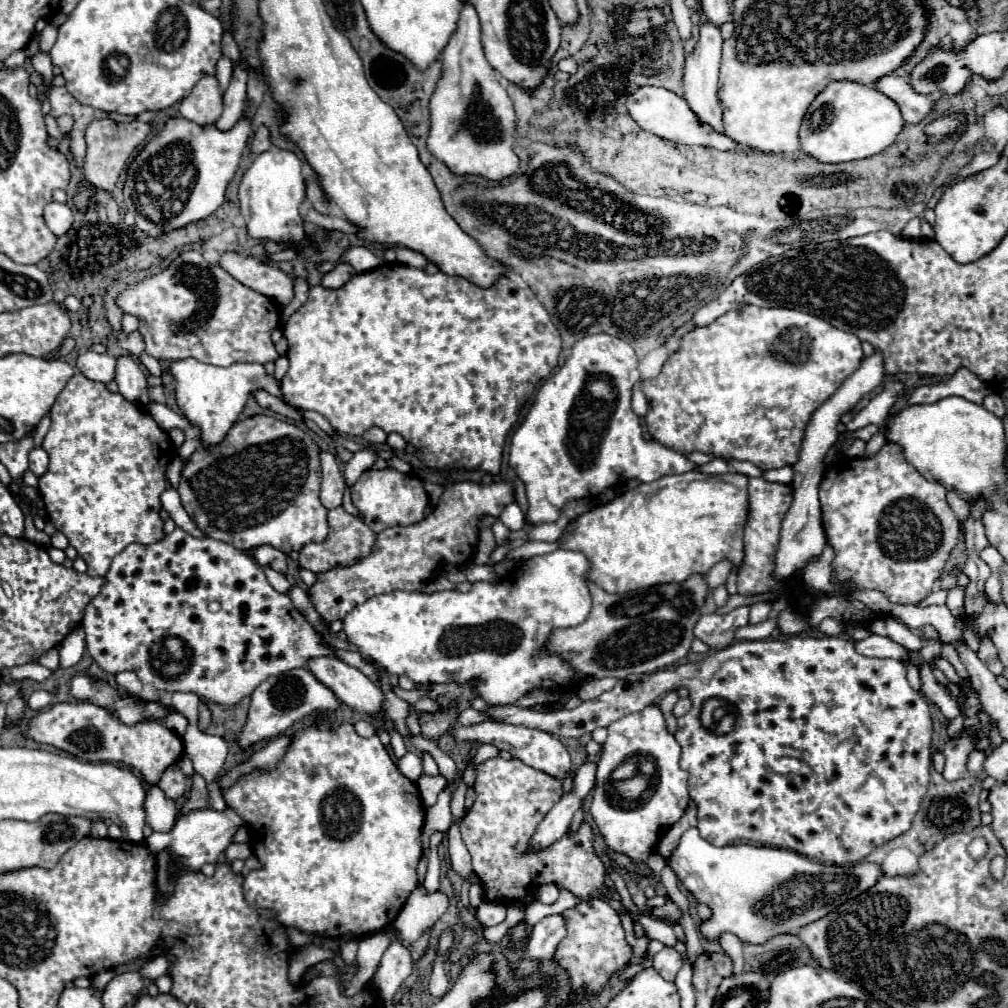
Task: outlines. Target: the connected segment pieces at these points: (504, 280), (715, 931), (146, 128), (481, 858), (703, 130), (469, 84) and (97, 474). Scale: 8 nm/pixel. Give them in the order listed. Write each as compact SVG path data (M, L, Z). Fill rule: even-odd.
M384 264L376 270L356 274L352 276L350 282L334 290L324 286L312 286L308 292L308 302L300 306L284 322L282 332L288 340L286 356L290 360L290 368L282 378L280 386L282 386L282 400L288 406L320 412L330 422L330 426L334 426L338 434L360 436L370 426L378 426L384 432L398 432L408 444L416 448L414 454L426 468L440 470L440 472L448 472L450 468L452 470L466 468L466 470L486 470L490 474L498 474L506 434L518 422L518 414L526 404L528 396L534 392L536 384L556 368L558 354L560 354L560 334L552 324L550 314L544 310L544 306L528 286L520 288L508 276L500 276L496 284L492 284L490 288L480 288L460 276L448 276L442 272L426 274L420 268L410 268L404 264Z
M690 828L682 834L676 848L666 858L666 864L694 896L696 904L710 908L712 916L700 924L702 936L710 942L718 942L726 932L738 936L744 944L764 944L780 934L796 934L846 900L872 888L880 878L880 866L870 862L826 866L792 850L770 846L728 844L716 848L698 834L698 828ZM766 900L768 916L760 910Z
M92 120L84 132L86 134L86 160L84 160L82 172L86 180L100 190L112 192L118 176L130 164L132 152L148 138L150 130L152 130L152 124L146 124L146 122L120 124L114 120Z
M490 758L478 766L476 800L460 824L462 840L472 856L474 874L480 878L488 902L524 904L536 888L554 884L580 900L590 900L604 886L604 864L594 852L594 832L584 820L576 832L566 832L558 842L530 852L530 838L550 808L562 796L562 782L542 770L512 758Z
M640 86L634 94L628 96L626 100L626 108L630 112L630 116L634 118L634 122L650 132L656 134L660 138L678 142L678 144L698 144L698 146L708 146L714 150L736 150L736 142L732 142L728 136L724 134L716 134L714 130L708 130L708 126L700 126L700 122L696 122L696 116L688 110L688 104L684 102L684 98L680 98L678 94L666 90L666 88L658 88L658 86Z
M464 6L456 34L442 52L442 74L438 78L436 90L430 98L430 134L428 134L428 152L444 162L448 170L456 176L480 176L484 180L500 182L516 174L520 158L514 152L516 146L516 112L512 98L506 92L506 82L492 70L484 58L480 44L480 22L472 6Z
M76 372L58 394L50 416L52 426L42 442L42 448L50 456L50 464L46 474L38 478L38 490L44 498L48 520L68 538L70 546L74 546L78 556L88 564L86 572L104 576L112 558L128 544L138 542L150 546L166 536L164 520L160 518L160 496L170 488L166 468L174 456L174 446L148 410L128 402L120 392L110 392L106 384L84 378L80 372Z

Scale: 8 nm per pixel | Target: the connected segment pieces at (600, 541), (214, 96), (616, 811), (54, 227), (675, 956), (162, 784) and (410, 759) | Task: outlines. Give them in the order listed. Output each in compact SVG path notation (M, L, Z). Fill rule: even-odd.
M690 471L684 474L674 474L664 476L664 478L658 478L650 484L640 484L636 486L634 490L628 490L626 494L614 498L612 502L608 504L602 504L590 512L584 512L574 530L566 536L562 536L562 548L570 548L570 550L580 550L586 554L586 558L590 560L592 568L588 572L588 578L598 584L600 588L604 588L606 592L612 592L612 594L626 594L626 592L632 592L632 590L640 590L640 588L650 588L650 586L656 586L656 584L676 584L676 582L684 582L688 580L692 574L706 574L716 562L722 562L722 560L728 560L732 562L732 570L740 570L742 562L744 562L744 526L746 526L746 520L748 520L748 476L746 474L740 474L740 472L726 472L722 475L707 475L698 471Z
M204 76L180 102L180 116L198 126L212 126L222 114L222 90L214 76Z
M650 704L644 710L628 714L612 722L612 726L608 726L608 740L602 744L602 752L598 760L590 814L612 852L624 854L634 862L644 862L656 850L656 844L668 832L668 828L682 818L690 802L688 796L690 774L680 768L680 754L682 750L676 738L668 732L666 720L658 704Z
M50 202L46 204L44 208L44 220L46 220L46 226L56 234L64 234L64 230L70 230L72 226L72 218L74 218L74 212L68 204L58 204L58 202Z
M666 946L654 956L654 970L668 982L676 980L676 974L680 968L682 968L682 956L676 948Z
M172 764L172 766L166 768L166 772L162 774L162 778L160 778L160 782L158 782L156 786L158 786L168 798L178 800L178 798L186 792L186 776L182 774L182 770L180 770L176 764Z
M406 752L402 758L398 758L398 766L400 766L400 772L404 776L412 778L412 782L422 774L422 762L420 762L420 756L418 754Z

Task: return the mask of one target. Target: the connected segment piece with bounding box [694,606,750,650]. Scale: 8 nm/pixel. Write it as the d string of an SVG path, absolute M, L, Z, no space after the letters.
M738 606L728 614L704 614L696 624L696 638L714 650L722 650L734 642L734 632L748 624L750 606Z

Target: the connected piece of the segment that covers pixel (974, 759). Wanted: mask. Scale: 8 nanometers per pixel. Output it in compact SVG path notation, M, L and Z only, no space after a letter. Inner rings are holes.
M972 752L970 758L968 758L968 770L970 770L972 774L982 774L982 764L984 764L984 760L986 760L984 754Z

